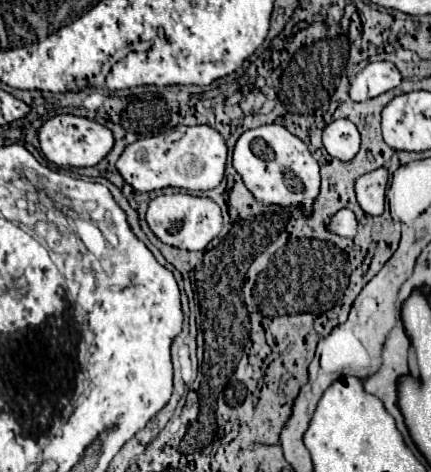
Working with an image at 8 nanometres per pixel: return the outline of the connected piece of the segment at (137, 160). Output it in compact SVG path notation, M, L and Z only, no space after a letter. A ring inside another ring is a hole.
M177 127L169 135L157 135L139 139L123 151L117 169L123 179L137 191L155 191L163 187L187 187L187 189L213 189L225 175L227 147L221 133L201 127Z

